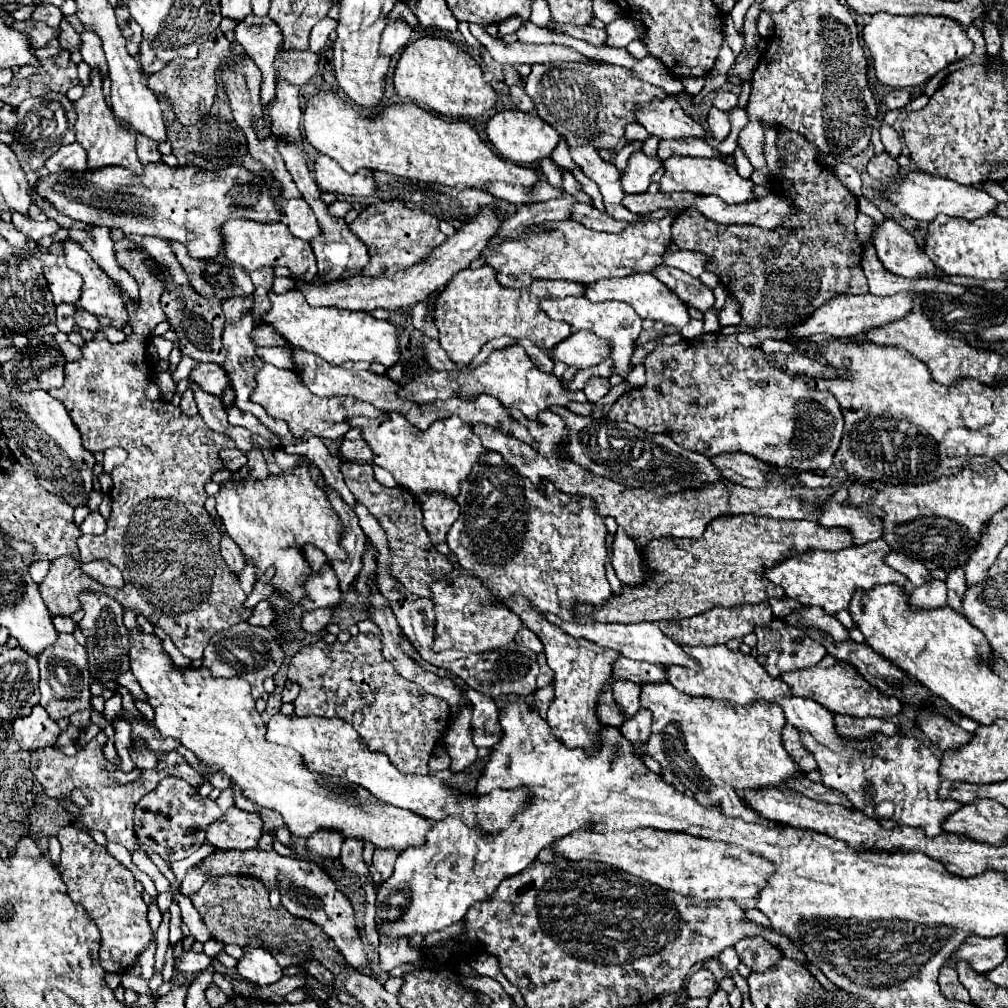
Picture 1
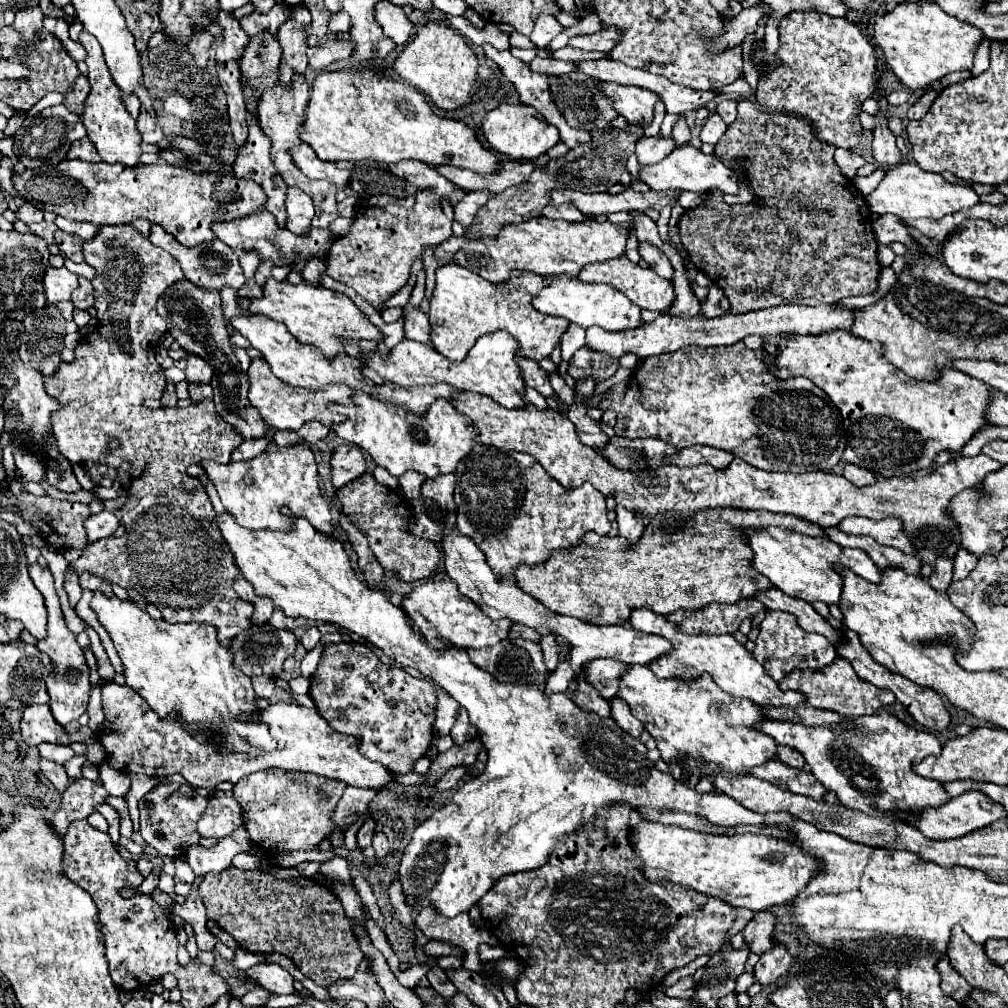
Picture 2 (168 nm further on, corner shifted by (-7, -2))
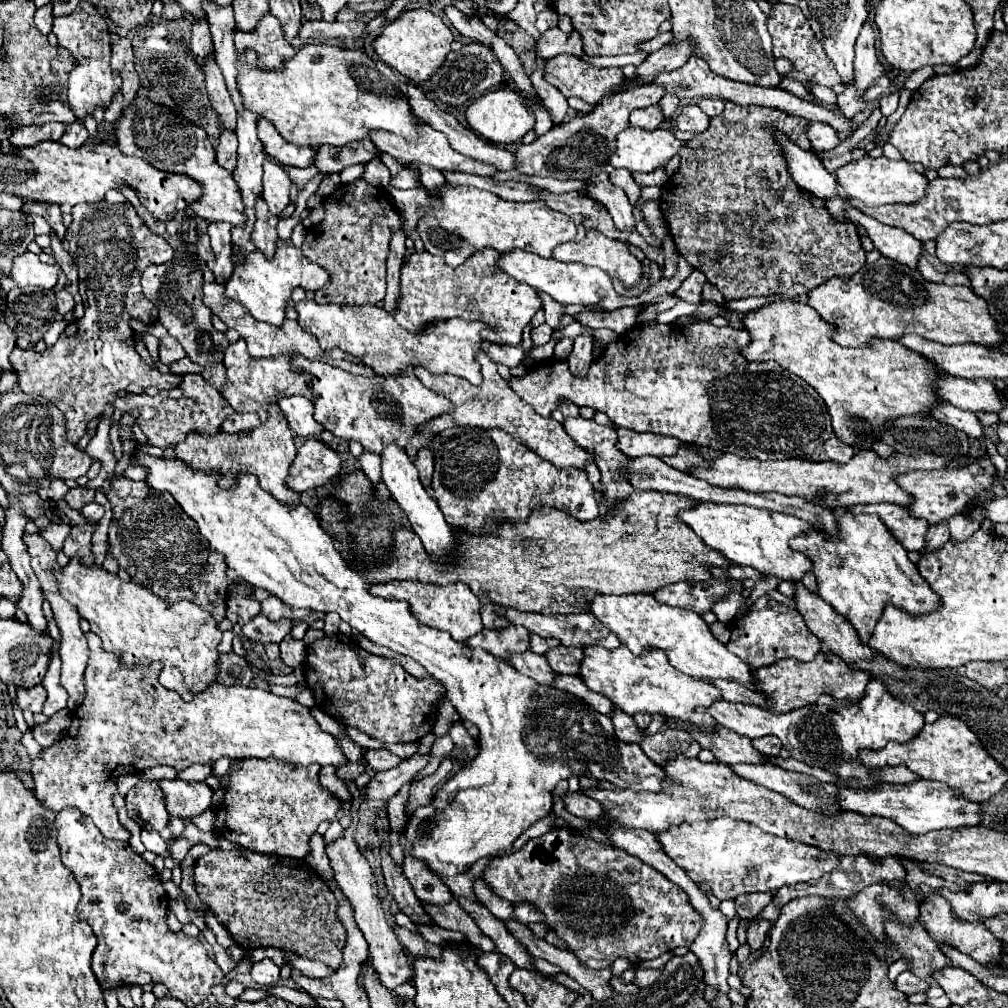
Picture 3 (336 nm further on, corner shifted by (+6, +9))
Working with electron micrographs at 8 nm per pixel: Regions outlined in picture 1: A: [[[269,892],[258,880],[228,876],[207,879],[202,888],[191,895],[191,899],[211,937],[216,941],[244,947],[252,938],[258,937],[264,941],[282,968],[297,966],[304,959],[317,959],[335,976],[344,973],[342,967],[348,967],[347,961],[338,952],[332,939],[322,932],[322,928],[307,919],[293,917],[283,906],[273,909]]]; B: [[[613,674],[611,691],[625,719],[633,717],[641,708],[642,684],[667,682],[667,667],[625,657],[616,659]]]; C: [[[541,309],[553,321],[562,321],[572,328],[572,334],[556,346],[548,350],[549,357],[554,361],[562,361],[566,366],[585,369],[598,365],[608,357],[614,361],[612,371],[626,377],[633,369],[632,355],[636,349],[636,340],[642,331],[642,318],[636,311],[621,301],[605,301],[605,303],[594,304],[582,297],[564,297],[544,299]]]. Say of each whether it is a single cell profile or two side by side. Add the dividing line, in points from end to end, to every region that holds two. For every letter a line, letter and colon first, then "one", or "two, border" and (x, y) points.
A: one
B: two, border (611, 682), (617, 678), (627, 678), (640, 686)
C: two, border (572, 330), (586, 329), (592, 331), (605, 343), (609, 356)

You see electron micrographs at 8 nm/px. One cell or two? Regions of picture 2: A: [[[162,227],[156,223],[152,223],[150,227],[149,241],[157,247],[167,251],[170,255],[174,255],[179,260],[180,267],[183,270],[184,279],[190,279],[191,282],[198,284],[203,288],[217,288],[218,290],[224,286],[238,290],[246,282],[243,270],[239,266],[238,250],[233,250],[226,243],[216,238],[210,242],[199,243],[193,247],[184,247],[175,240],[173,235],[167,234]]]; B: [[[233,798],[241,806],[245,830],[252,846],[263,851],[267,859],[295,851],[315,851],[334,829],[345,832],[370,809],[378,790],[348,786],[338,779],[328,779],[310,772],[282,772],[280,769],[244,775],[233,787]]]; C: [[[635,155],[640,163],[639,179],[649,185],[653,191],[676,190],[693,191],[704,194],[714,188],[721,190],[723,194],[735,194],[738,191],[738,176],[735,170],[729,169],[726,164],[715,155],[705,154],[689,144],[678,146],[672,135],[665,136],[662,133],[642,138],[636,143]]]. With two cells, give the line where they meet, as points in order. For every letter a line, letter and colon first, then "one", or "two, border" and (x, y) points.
A: one
B: two, border (347, 785), (331, 814), (335, 828)
C: two, border (677, 145), (658, 161), (644, 163), (641, 166)

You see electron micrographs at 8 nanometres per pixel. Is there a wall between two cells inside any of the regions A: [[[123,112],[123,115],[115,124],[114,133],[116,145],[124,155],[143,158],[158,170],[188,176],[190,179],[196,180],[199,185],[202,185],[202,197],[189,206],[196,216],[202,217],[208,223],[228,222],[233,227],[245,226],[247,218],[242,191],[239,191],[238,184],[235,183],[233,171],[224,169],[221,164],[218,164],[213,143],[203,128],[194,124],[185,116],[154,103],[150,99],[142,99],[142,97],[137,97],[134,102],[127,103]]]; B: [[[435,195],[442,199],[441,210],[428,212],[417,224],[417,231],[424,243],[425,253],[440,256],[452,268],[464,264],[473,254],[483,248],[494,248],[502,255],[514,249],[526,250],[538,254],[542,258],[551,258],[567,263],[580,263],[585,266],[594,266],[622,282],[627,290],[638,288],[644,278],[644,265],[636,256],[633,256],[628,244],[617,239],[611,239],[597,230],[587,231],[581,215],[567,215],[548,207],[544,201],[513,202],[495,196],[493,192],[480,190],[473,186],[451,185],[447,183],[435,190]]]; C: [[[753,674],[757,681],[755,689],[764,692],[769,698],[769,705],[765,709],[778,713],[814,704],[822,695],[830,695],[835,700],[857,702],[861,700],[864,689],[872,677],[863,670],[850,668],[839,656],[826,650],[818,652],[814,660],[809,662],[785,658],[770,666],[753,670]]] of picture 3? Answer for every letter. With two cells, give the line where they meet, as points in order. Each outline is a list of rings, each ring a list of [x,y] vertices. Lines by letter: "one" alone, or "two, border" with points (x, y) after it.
A: one
B: two, border (587, 231), (580, 241), (560, 243), (552, 251), (553, 256)
C: one

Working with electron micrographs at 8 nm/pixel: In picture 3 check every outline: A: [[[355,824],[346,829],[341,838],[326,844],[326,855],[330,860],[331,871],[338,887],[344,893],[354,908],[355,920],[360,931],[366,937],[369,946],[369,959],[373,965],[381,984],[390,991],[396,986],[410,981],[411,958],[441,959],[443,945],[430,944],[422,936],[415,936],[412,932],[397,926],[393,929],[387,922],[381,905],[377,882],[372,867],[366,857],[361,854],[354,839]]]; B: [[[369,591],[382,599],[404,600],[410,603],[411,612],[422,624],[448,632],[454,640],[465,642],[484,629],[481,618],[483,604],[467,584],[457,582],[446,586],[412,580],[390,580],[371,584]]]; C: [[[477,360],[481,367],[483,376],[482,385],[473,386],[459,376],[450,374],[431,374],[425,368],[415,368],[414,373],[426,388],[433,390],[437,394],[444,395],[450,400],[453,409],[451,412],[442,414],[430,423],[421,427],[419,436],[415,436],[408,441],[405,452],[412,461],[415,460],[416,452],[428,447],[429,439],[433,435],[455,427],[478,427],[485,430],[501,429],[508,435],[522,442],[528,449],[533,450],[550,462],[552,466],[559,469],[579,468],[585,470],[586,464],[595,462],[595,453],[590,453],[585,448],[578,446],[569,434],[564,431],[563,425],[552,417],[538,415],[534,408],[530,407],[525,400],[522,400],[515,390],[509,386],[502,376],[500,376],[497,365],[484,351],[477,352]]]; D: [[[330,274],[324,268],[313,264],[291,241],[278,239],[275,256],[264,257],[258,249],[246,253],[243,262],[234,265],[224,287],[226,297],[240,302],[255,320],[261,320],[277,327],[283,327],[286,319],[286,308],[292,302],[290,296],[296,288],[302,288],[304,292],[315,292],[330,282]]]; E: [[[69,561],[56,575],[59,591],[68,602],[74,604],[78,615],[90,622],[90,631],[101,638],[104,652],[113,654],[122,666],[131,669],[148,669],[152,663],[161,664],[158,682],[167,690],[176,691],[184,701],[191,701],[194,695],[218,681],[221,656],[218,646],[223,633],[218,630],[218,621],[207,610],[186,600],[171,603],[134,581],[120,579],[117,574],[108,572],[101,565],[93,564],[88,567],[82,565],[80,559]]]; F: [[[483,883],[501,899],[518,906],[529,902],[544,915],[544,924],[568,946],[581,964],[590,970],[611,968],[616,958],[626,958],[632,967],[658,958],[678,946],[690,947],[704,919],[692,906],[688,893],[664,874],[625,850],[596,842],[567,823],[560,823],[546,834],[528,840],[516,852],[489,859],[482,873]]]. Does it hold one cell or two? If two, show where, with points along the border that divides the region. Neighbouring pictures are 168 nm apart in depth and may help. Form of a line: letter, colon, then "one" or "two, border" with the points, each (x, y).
A: two, border (393, 929), (392, 931), (410, 958)
B: one
C: one
D: one
E: one
F: one

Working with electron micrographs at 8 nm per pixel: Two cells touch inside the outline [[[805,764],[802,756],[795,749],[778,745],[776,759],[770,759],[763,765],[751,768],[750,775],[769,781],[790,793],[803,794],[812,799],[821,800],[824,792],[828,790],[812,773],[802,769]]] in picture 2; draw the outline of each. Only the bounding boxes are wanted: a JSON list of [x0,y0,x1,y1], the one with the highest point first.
[[776,745,806,769],[750,758,828,800]]

